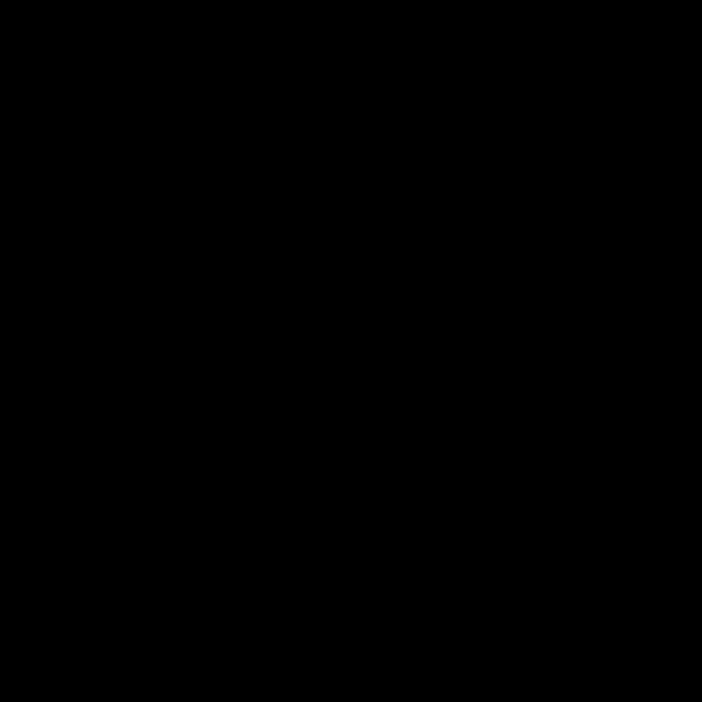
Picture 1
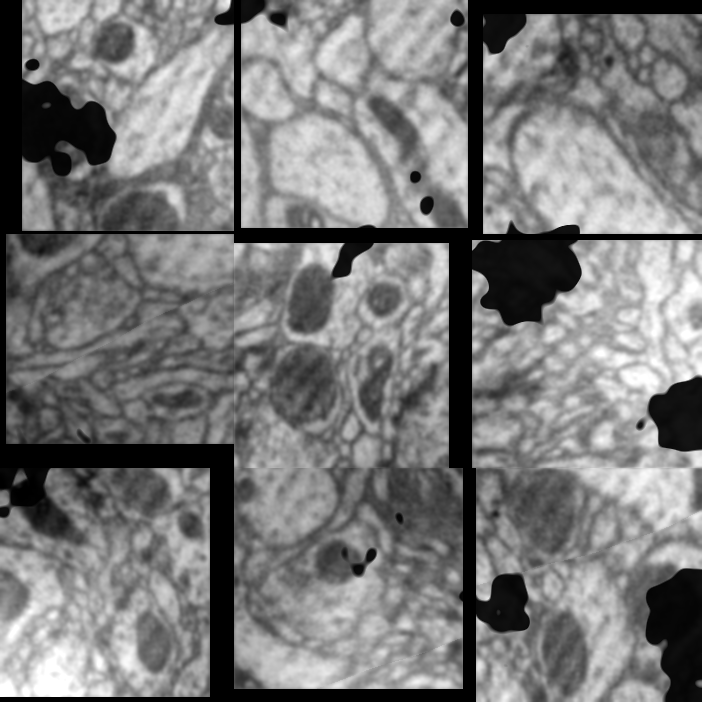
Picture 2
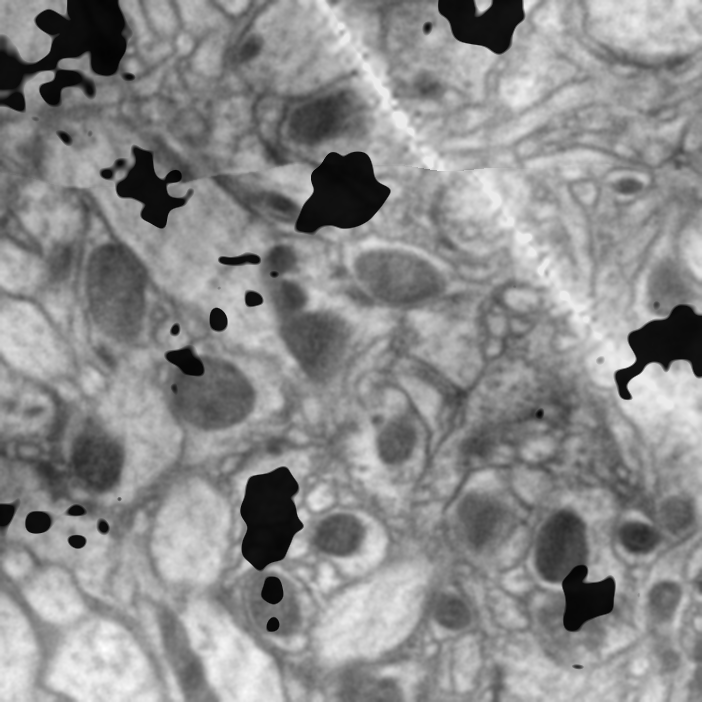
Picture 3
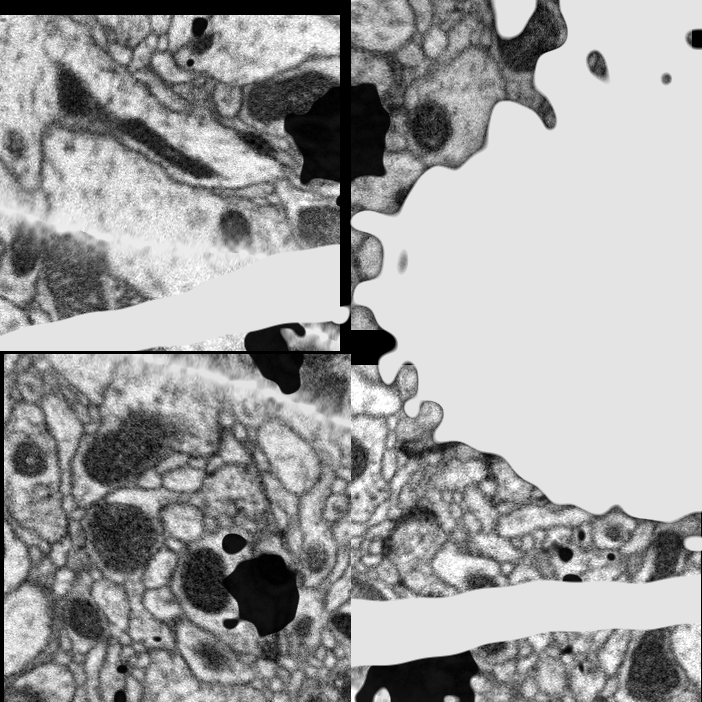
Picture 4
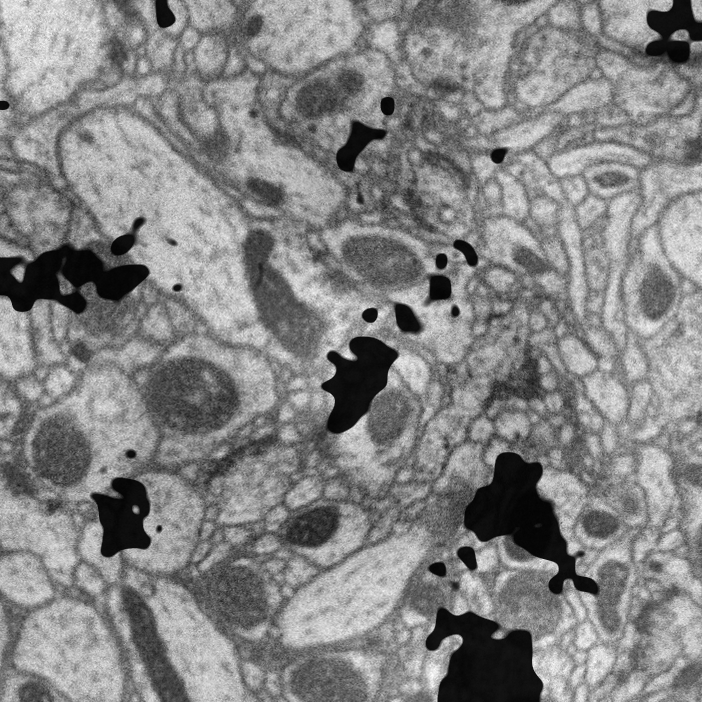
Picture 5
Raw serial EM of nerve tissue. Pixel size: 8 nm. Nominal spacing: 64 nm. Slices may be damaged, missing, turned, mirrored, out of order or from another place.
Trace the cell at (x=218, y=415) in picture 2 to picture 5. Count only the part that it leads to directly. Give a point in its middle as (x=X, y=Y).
(x=662, y=181)

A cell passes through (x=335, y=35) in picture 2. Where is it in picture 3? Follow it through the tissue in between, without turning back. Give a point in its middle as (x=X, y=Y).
(x=131, y=553)

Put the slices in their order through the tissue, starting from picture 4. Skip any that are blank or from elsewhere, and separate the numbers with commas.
4, 3, 5, 2

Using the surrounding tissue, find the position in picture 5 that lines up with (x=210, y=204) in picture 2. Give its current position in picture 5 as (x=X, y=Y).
(x=395, y=675)

